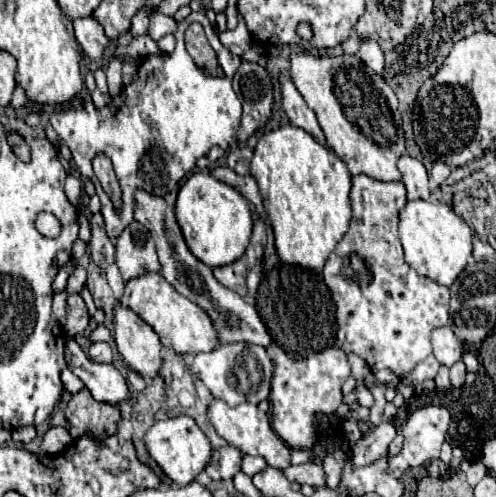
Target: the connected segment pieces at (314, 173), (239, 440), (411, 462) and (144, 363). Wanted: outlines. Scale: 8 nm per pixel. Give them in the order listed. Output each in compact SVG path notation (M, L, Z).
M282 125L258 139L250 163L276 237L276 253L284 263L320 271L350 225L348 165L308 131Z
M212 399L212 403L208 405L208 419L214 425L216 433L220 437L224 437L230 445L238 447L242 453L260 455L266 459L266 463L270 467L276 467L276 469L286 469L290 465L292 449L274 433L272 425L270 425L270 417L264 411L260 411L256 405L242 403L238 407L230 407L228 403L224 403L220 399Z
M428 405L428 407L422 407L422 409L416 409L408 421L404 423L402 427L402 433L404 433L404 449L400 455L392 457L390 461L390 471L400 477L408 467L420 467L420 465L430 465L434 459L440 459L440 447L445 441L446 431L448 431L450 425L450 413L448 409L444 407L434 407L434 405Z
M122 305L116 307L114 327L114 339L124 363L138 371L144 379L154 379L162 363L162 343L156 331L132 309Z

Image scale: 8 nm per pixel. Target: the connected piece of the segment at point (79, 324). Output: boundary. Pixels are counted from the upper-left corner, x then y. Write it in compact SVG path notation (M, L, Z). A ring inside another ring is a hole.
M70 295L68 297L68 315L66 315L66 325L64 329L68 331L68 335L76 335L76 333L84 333L84 329L88 327L90 315L88 309L82 301L80 295Z

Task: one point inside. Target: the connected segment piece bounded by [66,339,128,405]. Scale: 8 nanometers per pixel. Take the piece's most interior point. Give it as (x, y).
(104, 381)

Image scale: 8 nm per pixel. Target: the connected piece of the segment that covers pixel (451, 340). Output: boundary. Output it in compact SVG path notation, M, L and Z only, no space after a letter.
M440 327L432 331L432 347L434 347L434 357L446 365L452 367L456 361L462 357L462 341L454 335L450 327Z

